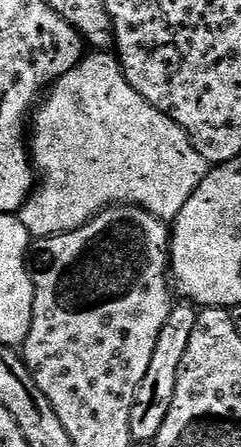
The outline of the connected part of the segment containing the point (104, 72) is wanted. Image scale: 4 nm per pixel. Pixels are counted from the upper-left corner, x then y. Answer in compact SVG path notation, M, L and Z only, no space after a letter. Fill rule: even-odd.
M96 50L85 55L80 64L74 66L74 70L67 72L62 79L52 85L50 91L43 97L30 124L30 151L33 165L38 173L38 183L24 207L20 209L18 219L24 223L29 237L32 238L60 236L64 232L73 232L75 228L87 224L99 212L112 207L113 204L134 204L138 208L144 208L150 214L154 214L162 221L171 222L180 213L182 206L186 206L190 194L194 194L194 190L198 190L198 186L210 171L210 165L202 158L202 154L198 154L198 150L194 150L192 140L188 137L187 132L182 131L169 116L159 112L150 102L146 102L146 98L142 98L142 94L138 94L138 90L134 90L134 86L130 86L130 82L124 76L124 71L120 69L119 59L108 50Z

